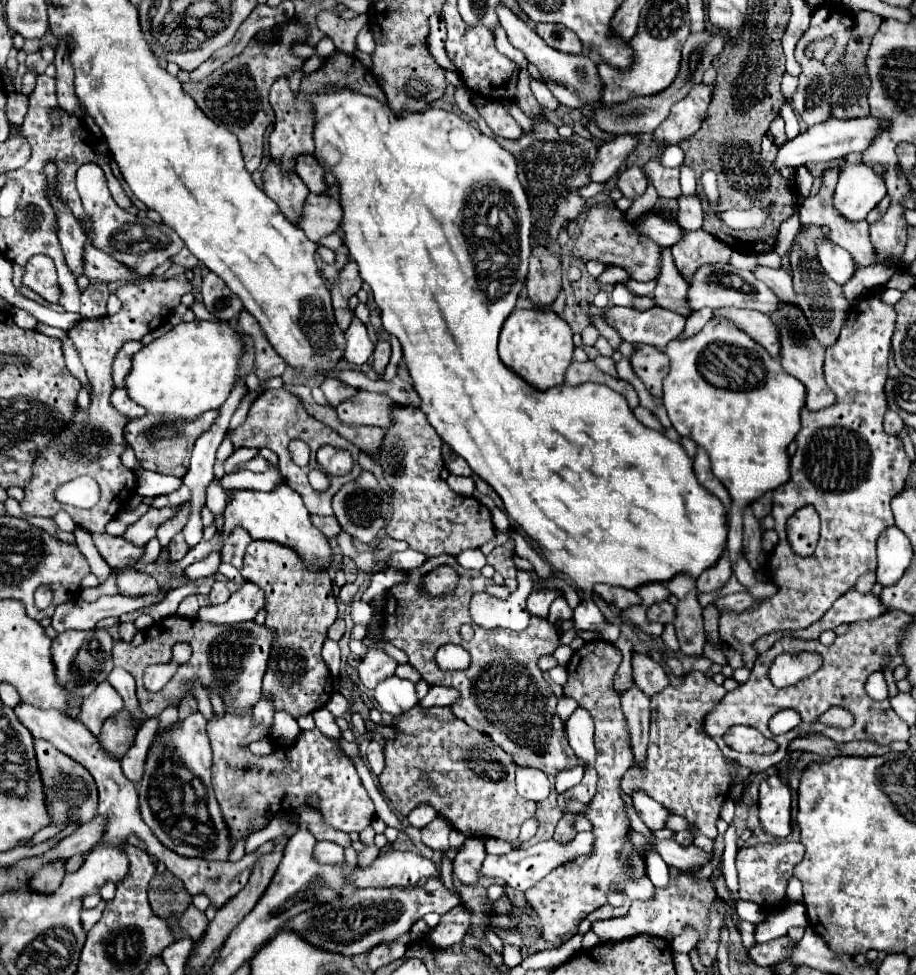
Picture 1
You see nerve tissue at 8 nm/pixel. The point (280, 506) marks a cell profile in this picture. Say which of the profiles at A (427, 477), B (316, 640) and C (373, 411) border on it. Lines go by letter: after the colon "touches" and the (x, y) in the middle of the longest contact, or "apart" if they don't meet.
A: apart
B: touches (293, 551)
C: apart

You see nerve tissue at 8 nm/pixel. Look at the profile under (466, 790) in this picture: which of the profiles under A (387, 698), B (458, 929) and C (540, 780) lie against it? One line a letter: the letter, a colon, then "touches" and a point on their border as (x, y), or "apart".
A: touches (406, 711)
B: apart
C: touches (517, 792)

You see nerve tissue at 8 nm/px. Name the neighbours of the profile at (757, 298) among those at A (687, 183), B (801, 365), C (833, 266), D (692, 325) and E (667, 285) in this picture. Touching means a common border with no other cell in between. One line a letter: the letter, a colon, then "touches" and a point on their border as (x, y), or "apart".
A: apart
B: touches (775, 310)
C: apart
D: touches (703, 308)
E: touches (687, 298)

